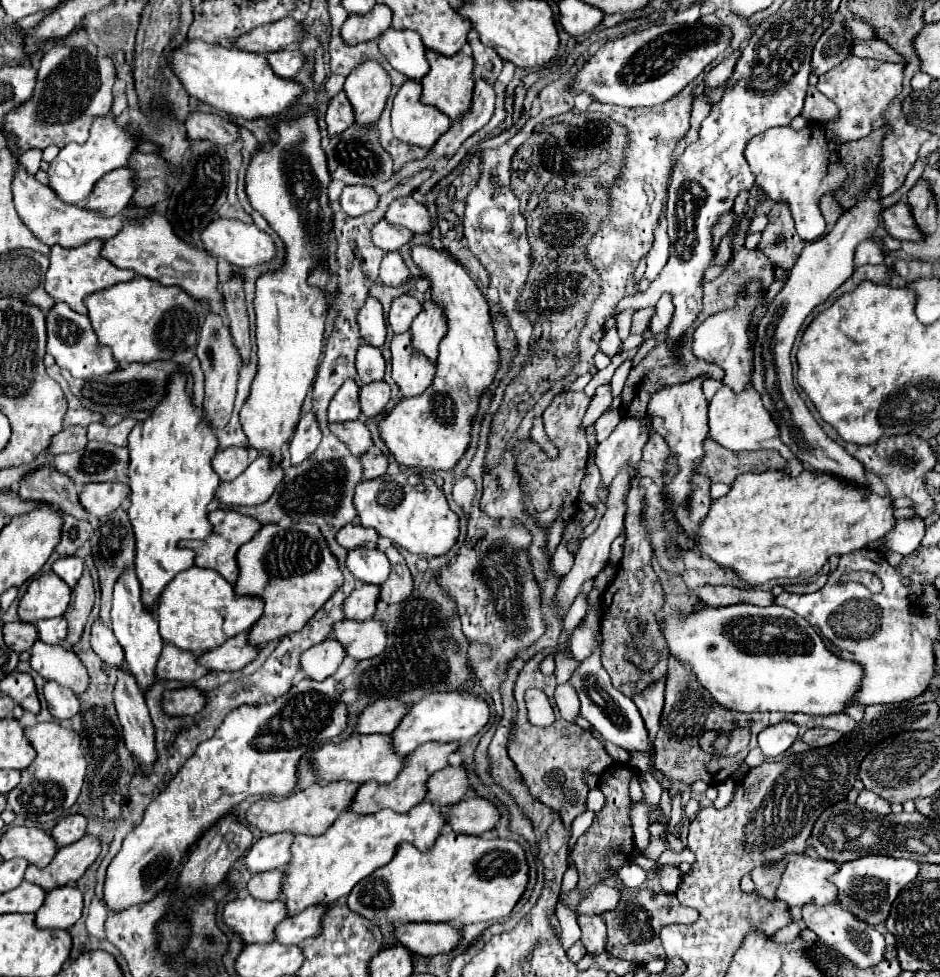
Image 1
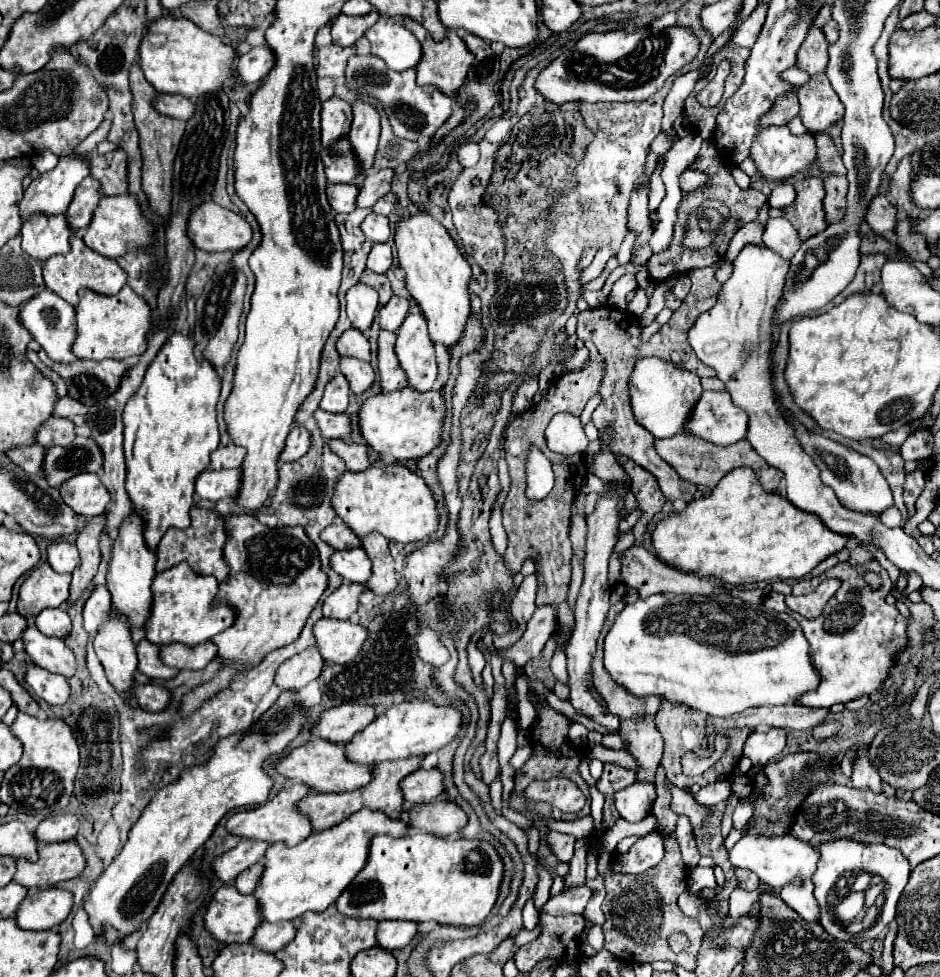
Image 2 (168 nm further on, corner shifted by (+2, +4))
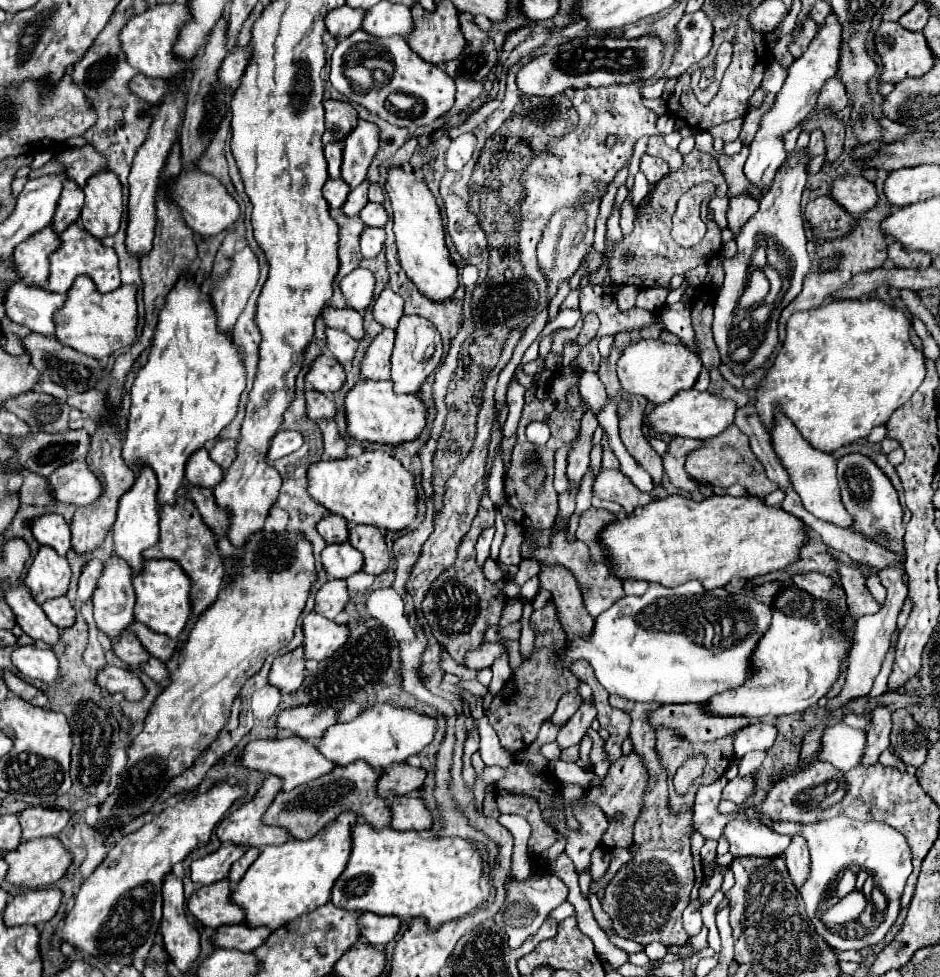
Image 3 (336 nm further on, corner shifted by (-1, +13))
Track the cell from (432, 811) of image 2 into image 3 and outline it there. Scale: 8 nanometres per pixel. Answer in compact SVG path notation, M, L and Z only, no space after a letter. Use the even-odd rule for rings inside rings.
M402 795L390 801L392 821L390 827L396 831L424 831L430 829L432 817L416 795Z

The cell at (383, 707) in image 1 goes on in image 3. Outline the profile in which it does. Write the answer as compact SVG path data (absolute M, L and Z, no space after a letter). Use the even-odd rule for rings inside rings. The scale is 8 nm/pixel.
M302 705L294 709L284 709L276 717L278 729L288 729L292 735L316 741L324 735L324 729L336 723L336 709L332 707L314 707Z

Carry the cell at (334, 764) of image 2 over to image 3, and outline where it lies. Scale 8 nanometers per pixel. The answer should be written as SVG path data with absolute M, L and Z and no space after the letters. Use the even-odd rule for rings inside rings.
M286 737L286 739L270 739L270 741L250 741L242 753L238 755L238 761L240 765L248 767L248 769L254 769L254 771L260 771L260 773L268 773L268 775L276 775L280 777L284 783L282 783L282 789L280 791L290 791L298 785L304 785L312 779L318 779L326 773L330 773L336 765L330 763L324 755L318 753L318 749L306 741L306 739L300 739L300 737Z

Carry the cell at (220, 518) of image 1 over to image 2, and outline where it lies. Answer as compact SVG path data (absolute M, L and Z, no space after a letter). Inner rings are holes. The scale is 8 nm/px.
M193 508L191 510L191 526L187 530L169 528L165 536L161 538L157 546L157 572L167 570L175 566L177 562L187 562L197 574L211 574L219 582L223 582L229 574L229 566L223 558L223 546L225 546L227 530L225 530L225 518L217 510L205 510L205 508Z

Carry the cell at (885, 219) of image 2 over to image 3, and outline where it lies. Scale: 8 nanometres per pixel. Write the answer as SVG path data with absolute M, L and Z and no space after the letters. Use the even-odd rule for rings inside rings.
M860 175L836 177L830 185L830 197L836 199L836 203L840 203L840 207L844 207L854 217L872 209L878 201L874 183Z

